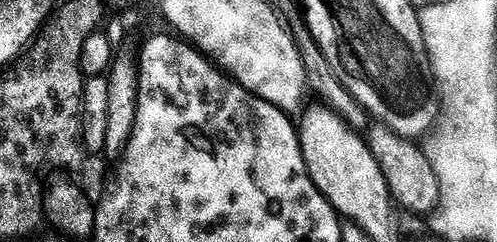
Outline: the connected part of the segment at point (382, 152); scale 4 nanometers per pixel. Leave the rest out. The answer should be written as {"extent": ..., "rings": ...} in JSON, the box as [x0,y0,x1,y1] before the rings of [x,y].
{"extent":[367,125,442,216],"rings":[[[384,125],[372,126],[367,135],[367,142],[387,181],[394,204],[398,208],[406,207],[413,215],[432,216],[442,202],[441,182],[437,179],[432,158],[428,154],[424,155],[414,140],[396,135],[390,127]]]}

